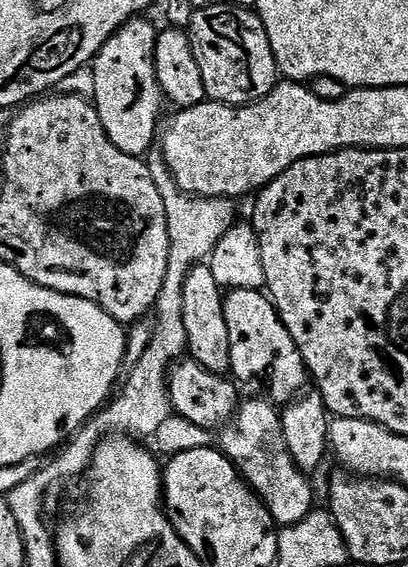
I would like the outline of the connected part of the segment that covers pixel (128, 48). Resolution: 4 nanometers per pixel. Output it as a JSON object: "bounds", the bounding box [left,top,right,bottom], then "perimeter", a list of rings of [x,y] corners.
{"bounds":[90,17,162,159],"perimeter":[[[133,17],[104,42],[90,64],[94,75],[92,99],[102,121],[102,129],[106,129],[106,137],[114,141],[117,149],[135,159],[147,156],[153,150],[152,142],[155,139],[157,142],[161,126],[162,96],[154,69],[157,34],[158,27],[154,24],[147,23],[144,17]]]}

